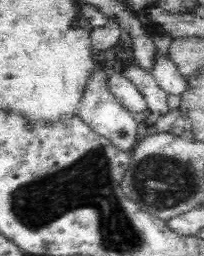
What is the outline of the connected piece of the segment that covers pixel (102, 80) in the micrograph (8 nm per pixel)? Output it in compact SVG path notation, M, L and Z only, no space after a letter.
M96 68L92 74L92 80L88 82L84 96L80 100L78 106L78 116L84 120L84 124L90 126L90 130L94 130L94 134L106 138L112 142L112 146L116 146L122 152L128 152L128 148L136 146L136 136L138 136L138 124L134 122L134 114L128 112L118 98L112 96L112 92L108 90L108 72L104 68Z

